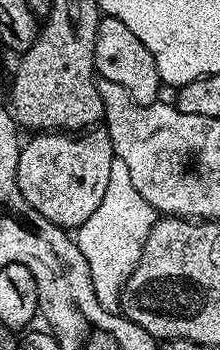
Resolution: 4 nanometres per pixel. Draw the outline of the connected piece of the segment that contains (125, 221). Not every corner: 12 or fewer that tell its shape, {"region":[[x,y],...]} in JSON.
{"region":[[113,159],[75,232],[95,298],[118,307],[158,212]]}

